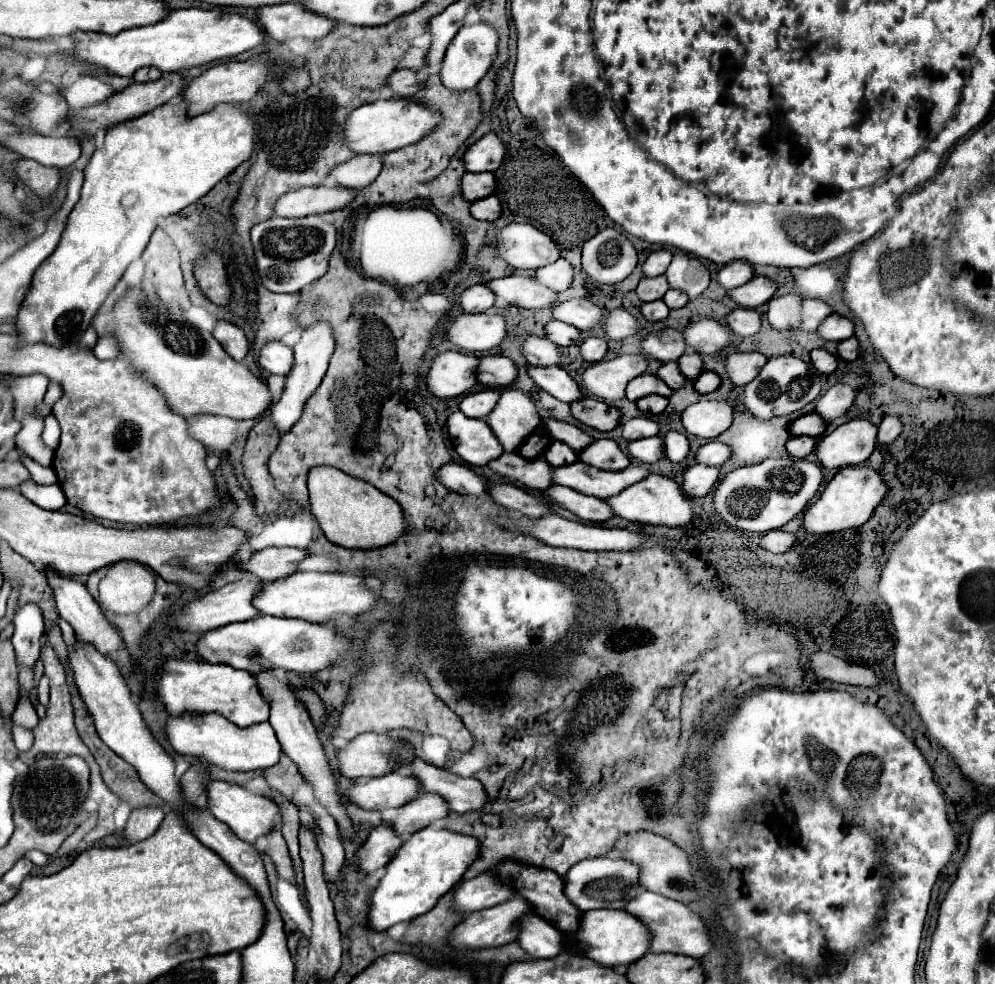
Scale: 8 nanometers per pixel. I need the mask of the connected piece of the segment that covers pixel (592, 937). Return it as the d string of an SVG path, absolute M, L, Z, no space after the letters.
M598 909L598 911L584 911L580 915L580 925L576 935L570 937L572 949L584 953L588 959L596 961L604 967L616 965L630 965L648 951L648 933L640 919L632 919L626 915L624 909Z

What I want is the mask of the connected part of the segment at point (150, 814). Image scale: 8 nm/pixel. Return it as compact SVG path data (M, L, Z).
M144 807L144 809L134 809L130 813L130 819L124 827L124 839L128 843L138 843L156 833L164 819L164 811L158 807Z

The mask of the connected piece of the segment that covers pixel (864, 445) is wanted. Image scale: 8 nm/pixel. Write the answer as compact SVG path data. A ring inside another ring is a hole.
M852 419L820 439L816 457L826 469L864 463L876 445L876 427L866 419Z

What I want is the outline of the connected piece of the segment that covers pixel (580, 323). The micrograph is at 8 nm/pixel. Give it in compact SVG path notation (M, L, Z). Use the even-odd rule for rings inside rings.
M568 299L552 307L552 317L584 331L600 323L602 311L588 299Z

